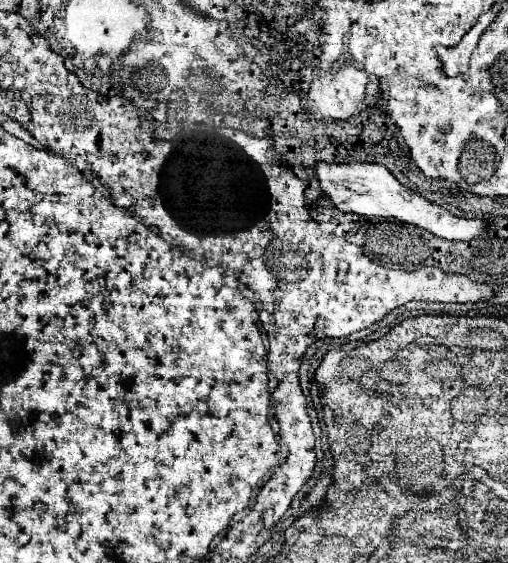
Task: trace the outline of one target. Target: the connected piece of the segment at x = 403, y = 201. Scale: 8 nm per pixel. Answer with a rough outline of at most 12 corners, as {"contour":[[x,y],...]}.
{"contour":[[315,162],[341,212],[395,218],[445,240],[489,226],[457,218],[381,164]]}

